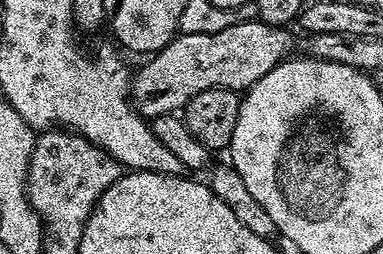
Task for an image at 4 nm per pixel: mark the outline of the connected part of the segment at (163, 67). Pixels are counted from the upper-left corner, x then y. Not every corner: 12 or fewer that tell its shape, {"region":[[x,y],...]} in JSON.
{"region":[[255,19],[180,33],[135,70],[141,117],[247,91],[293,52]]}

